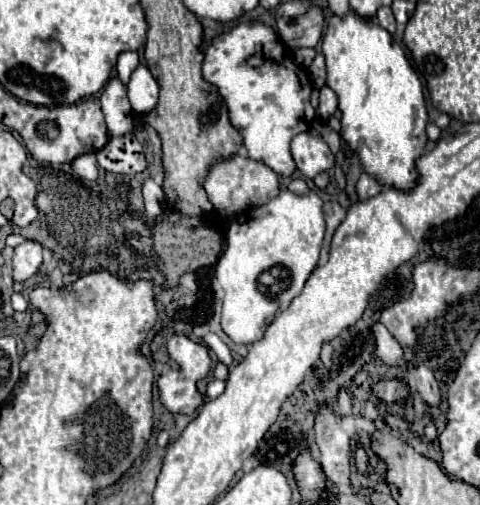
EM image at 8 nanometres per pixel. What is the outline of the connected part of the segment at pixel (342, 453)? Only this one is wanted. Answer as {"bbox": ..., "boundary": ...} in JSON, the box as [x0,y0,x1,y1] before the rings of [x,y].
{"bbox":[315,408,351,486],"boundary":[[[325,408],[317,416],[315,440],[321,448],[321,466],[325,476],[337,486],[349,484],[349,476],[351,476],[349,436],[339,428],[339,420],[329,408]]]}

